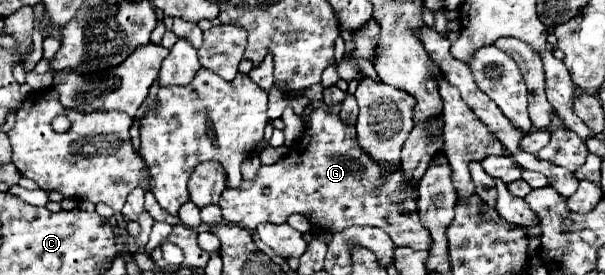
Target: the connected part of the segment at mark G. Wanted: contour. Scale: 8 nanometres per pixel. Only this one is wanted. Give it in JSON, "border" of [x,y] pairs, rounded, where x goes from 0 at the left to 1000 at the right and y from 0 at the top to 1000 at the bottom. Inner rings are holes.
{"border":[[[539,400],[512,415],[512,451],[479,560],[450,604],[430,604],[420,655],[400,655],[393,684],[374,684],[360,742],[370,807],[410,836],[420,836],[433,807],[469,815],[479,778],[499,778],[512,815],[549,851],[585,815],[608,815],[631,829],[655,895],[707,909],[714,887],[711,851],[694,815],[684,698],[664,655],[664,625],[651,604],[645,604],[645,625],[638,625],[638,604],[628,611],[595,545],[585,458],[569,451],[555,415],[542,415]],[[625,655],[635,655],[635,676],[618,698],[618,662]],[[443,676],[446,705],[436,713],[433,684]]]}

